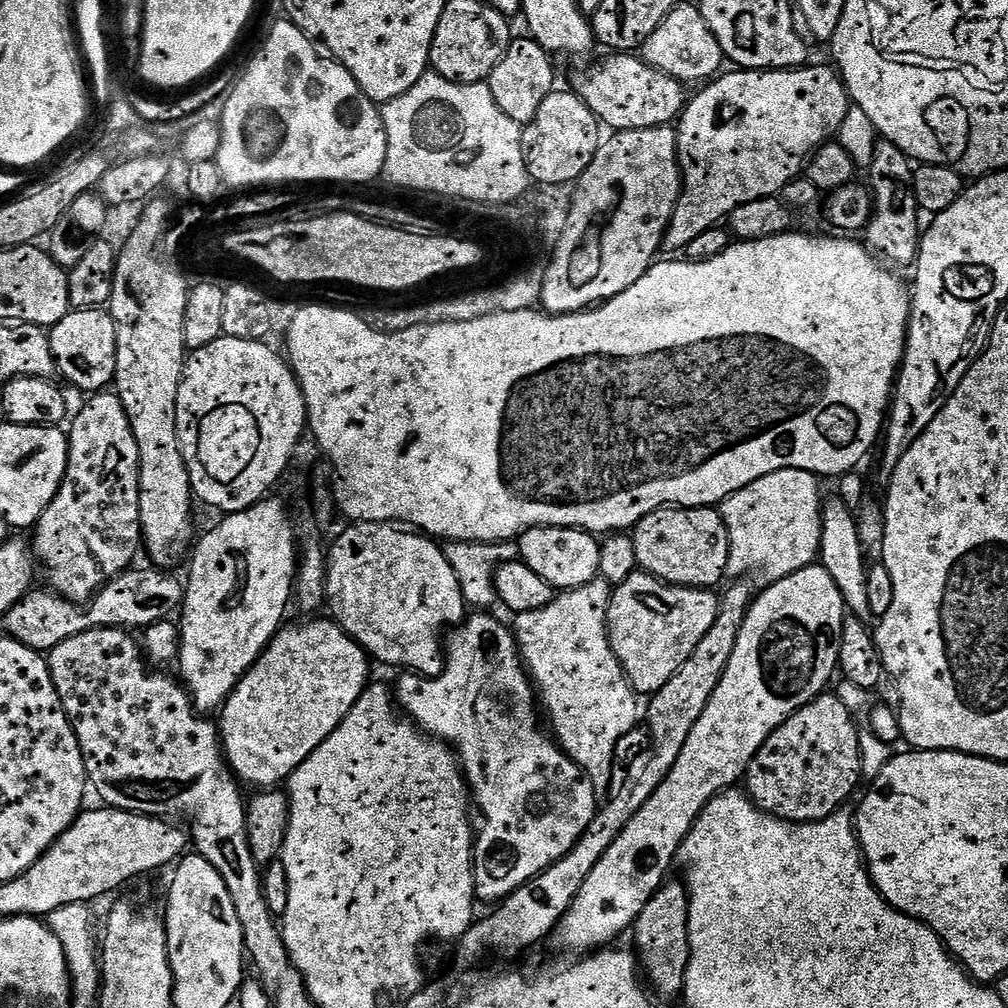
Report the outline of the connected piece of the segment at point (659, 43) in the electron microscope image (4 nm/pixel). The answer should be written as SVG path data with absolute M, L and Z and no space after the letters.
M682 2L670 15L646 38L642 49L642 59L667 76L691 86L695 80L708 82L725 67L724 51L718 46L718 38L710 34L710 26L706 26L706 18L702 18L699 7L695 3Z

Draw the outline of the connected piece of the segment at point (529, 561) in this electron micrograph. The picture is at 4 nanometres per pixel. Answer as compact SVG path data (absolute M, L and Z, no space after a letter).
M533 528L519 537L519 559L553 590L581 588L600 576L601 541L580 528Z

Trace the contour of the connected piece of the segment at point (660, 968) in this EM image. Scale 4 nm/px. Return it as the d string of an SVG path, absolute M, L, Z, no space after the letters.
M672 878L657 890L654 898L650 898L650 902L646 902L642 914L638 914L634 925L636 944L640 947L638 956L642 961L647 983L653 989L656 987L664 996L679 997L684 990L684 980L688 977L688 963L690 962L689 910L687 887L681 881L679 884L675 878Z

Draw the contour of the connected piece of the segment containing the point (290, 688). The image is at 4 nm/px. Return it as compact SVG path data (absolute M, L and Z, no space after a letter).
M308 618L305 624L292 624L281 627L280 631L273 636L272 641L264 653L254 662L254 666L245 674L236 684L236 688L229 694L228 699L222 705L222 713L224 717L218 720L218 731L220 733L220 743L224 750L224 758L228 762L228 767L232 769L235 779L240 782L249 780L255 787L260 790L272 790L280 783L287 781L292 773L296 771L298 766L302 766L302 762L306 762L306 758L310 758L310 754L314 750L318 750L318 746L322 746L322 742L326 742L326 738L330 738L330 734L334 734L334 730L338 730L338 726L345 720L346 714L353 709L358 698L361 697L370 682L370 666L372 666L370 657L364 648L361 647L351 636L341 630L335 619L316 620L320 618Z

